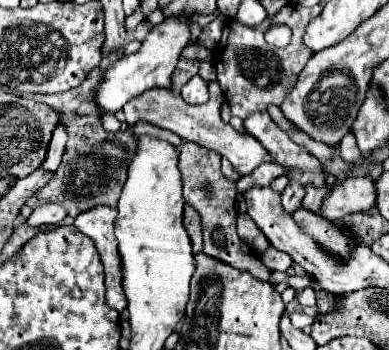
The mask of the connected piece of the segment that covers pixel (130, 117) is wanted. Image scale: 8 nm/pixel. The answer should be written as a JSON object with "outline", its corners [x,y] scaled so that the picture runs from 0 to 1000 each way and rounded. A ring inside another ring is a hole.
{"outline":[[[560,234],[540,240],[540,286],[530,297],[514,297],[514,303],[478,297],[458,263],[437,263],[427,251],[386,251],[386,257],[355,269],[344,286],[334,286],[334,297],[324,297],[324,309],[319,309],[319,326],[324,326],[329,360],[344,360],[355,349],[380,349],[391,360],[437,371],[483,406],[504,406],[535,429],[560,434],[566,446],[591,457],[591,469],[602,474],[602,486],[617,503],[643,497],[674,463],[699,463],[699,446],[689,440],[689,429],[653,389],[643,389],[638,377],[602,371],[591,354],[581,354],[566,337],[566,297],[571,291],[576,291],[576,274],[571,274]]]}

